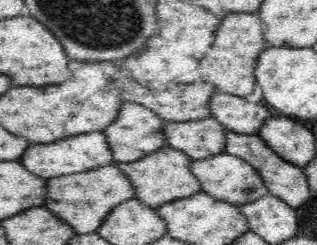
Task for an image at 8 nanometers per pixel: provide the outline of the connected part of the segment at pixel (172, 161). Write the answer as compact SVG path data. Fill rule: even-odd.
M168 145L139 158L138 161L118 163L117 167L128 177L134 187L136 200L156 208L167 202L178 201L179 198L191 197L192 194L202 191L200 182L191 173L189 166L193 158L181 150L173 149Z

